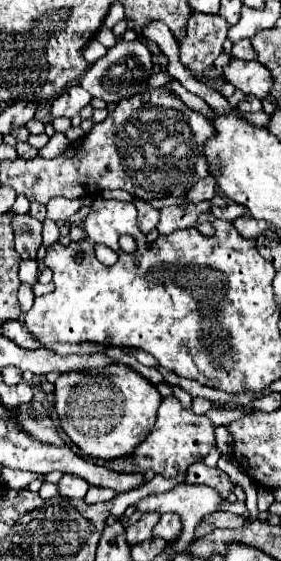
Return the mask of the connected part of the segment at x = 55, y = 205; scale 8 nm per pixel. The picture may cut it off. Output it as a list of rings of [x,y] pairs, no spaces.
[[[53,198],[47,204],[47,218],[51,220],[67,220],[81,208],[79,200],[67,200],[67,198]]]

